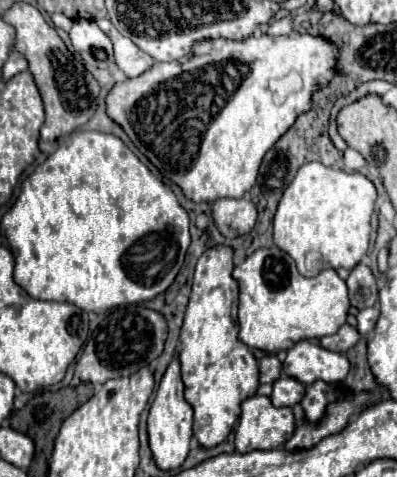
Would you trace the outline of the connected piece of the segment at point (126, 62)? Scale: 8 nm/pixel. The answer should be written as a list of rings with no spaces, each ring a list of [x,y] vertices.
[[[102,18],[96,22],[112,40],[112,46],[114,46],[114,60],[118,64],[118,68],[128,76],[128,78],[134,78],[134,76],[140,76],[144,70],[148,70],[154,60],[138,50],[138,46],[134,46],[134,42],[130,42],[130,38],[122,36],[108,18]]]

